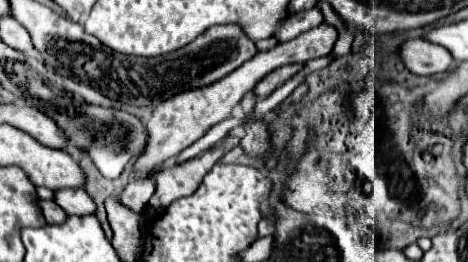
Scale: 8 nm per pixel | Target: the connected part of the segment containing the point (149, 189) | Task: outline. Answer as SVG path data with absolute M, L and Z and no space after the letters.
M151 176L143 180L131 180L117 198L123 206L129 206L129 210L135 210L135 214L143 214L153 192L155 192L155 178Z

